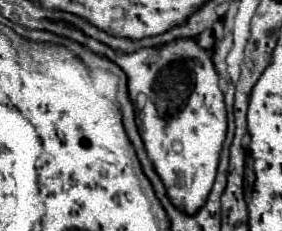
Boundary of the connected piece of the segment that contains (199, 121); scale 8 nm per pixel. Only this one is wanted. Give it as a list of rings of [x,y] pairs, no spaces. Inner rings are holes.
[[[86,35],[82,37],[82,45],[96,55],[110,59],[128,75],[130,99],[136,99],[138,93],[144,93],[148,103],[154,103],[154,109],[150,105],[146,109],[156,119],[146,119],[144,115],[142,125],[138,127],[146,153],[152,159],[154,169],[160,175],[166,195],[174,207],[188,215],[198,213],[214,185],[218,157],[226,137],[226,107],[224,95],[218,87],[218,73],[214,71],[212,63],[212,51],[202,49],[192,39],[178,39],[164,47],[120,55]]]

